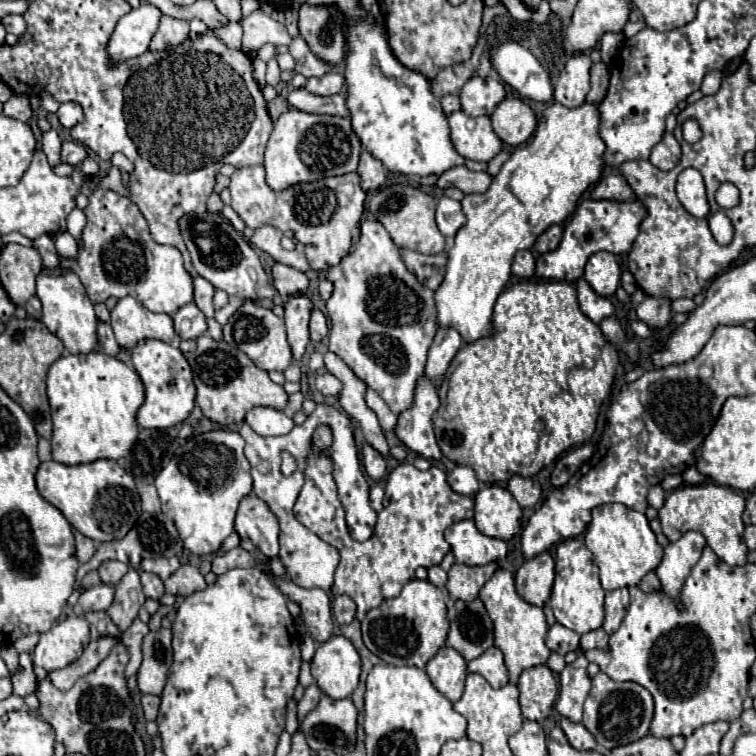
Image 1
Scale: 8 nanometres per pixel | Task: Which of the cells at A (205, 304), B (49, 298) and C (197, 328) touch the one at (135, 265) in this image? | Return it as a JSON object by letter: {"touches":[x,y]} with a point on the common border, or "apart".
{"A":{"touches":[192,288]},"B":{"touches":[81,282]},"C":{"touches":[181,307]}}

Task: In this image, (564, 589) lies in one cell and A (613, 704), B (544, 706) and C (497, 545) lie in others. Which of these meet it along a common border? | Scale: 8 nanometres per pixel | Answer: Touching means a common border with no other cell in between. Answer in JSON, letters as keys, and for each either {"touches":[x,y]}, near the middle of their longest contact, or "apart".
{"A":"apart","B":"apart","C":"apart"}

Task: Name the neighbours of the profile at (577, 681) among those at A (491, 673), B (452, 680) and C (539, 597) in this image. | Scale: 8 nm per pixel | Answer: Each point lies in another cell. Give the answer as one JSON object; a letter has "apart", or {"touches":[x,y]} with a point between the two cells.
{"A":"apart","B":"apart","C":"apart"}

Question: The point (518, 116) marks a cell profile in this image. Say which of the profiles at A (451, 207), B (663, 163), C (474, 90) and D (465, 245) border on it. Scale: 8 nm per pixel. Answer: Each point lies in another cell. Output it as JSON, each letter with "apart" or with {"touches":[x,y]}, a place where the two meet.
{"A":"apart","B":"apart","C":{"touches":[497,104]},"D":{"touches":[528,139]}}

